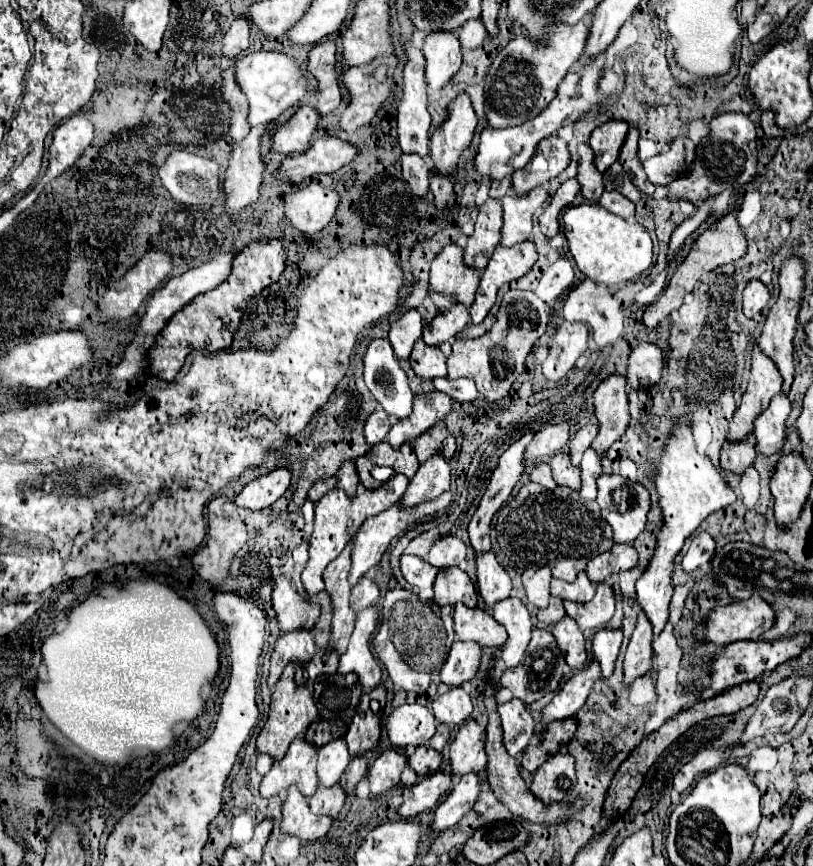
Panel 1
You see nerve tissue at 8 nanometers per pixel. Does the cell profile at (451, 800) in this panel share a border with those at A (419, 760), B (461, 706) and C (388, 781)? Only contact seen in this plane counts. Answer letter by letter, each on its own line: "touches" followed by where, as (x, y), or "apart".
A: apart
B: apart
C: apart

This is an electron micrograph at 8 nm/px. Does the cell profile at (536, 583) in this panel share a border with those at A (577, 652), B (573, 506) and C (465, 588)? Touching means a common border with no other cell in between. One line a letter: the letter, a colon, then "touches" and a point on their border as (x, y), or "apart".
A: apart
B: touches (540, 566)
C: apart

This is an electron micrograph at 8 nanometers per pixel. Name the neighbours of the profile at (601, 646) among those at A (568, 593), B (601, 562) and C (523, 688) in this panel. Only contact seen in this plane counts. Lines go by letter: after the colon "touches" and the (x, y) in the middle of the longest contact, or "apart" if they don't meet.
A: apart
B: apart
C: apart

